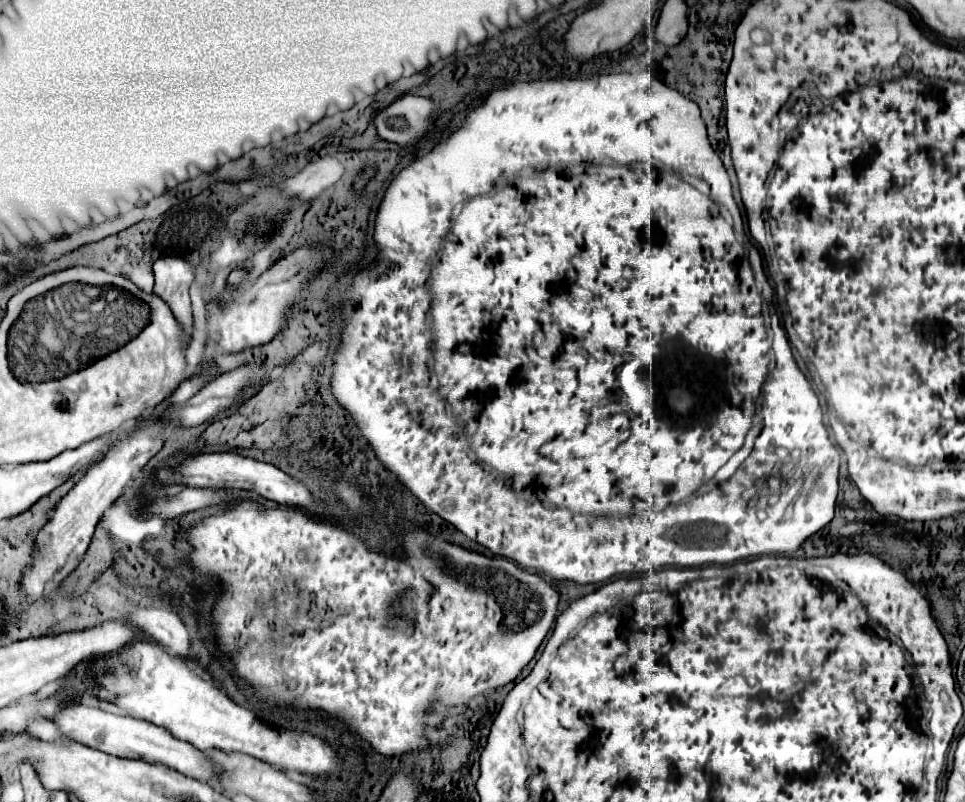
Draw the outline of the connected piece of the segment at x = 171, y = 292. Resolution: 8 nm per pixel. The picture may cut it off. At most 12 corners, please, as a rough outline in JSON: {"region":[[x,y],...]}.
{"region":[[167,256],[153,266],[153,294],[169,304],[185,336],[193,316],[189,262]]}

